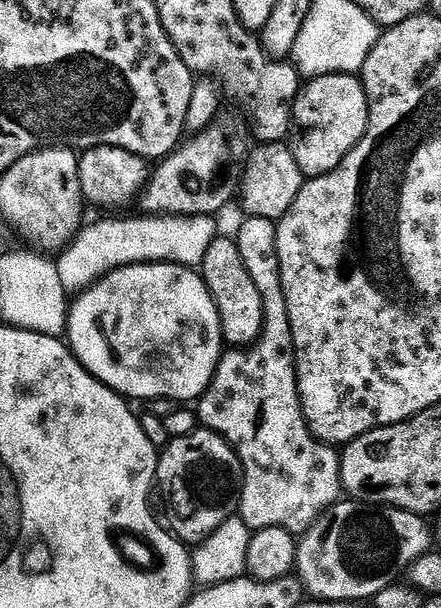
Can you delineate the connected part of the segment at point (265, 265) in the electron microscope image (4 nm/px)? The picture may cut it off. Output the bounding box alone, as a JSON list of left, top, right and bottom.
[198,217,342,536]

